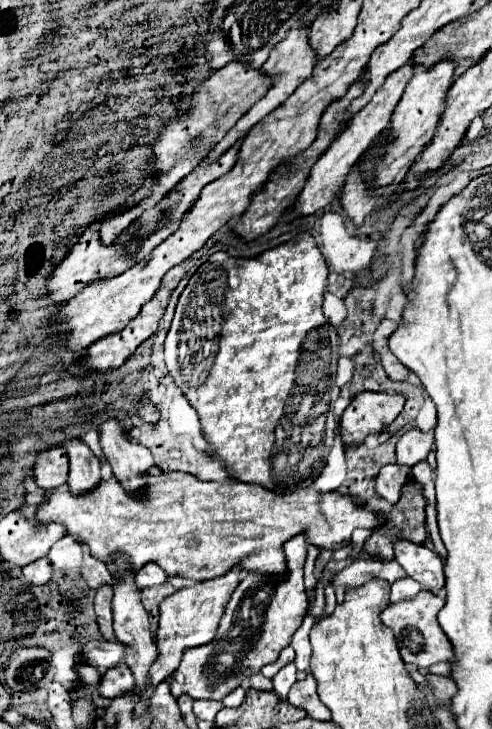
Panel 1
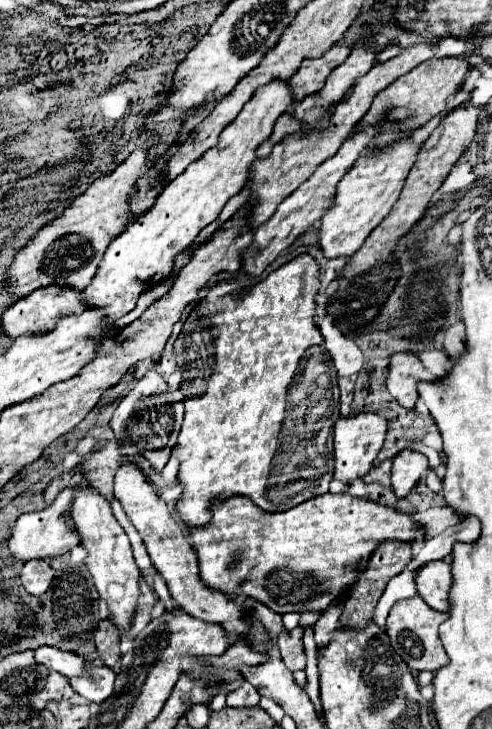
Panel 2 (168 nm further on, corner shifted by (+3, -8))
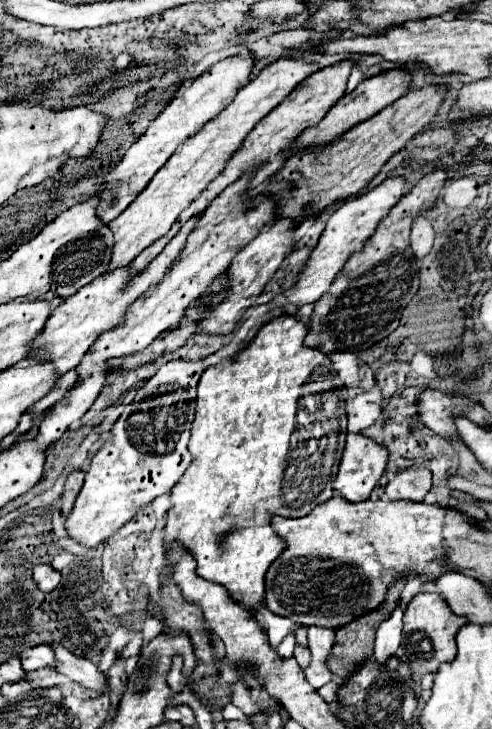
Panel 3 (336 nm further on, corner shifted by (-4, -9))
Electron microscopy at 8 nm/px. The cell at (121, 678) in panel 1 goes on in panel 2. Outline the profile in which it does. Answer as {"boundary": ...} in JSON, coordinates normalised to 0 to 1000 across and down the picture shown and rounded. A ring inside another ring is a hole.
{"boundary":[[[181,915],[181,920],[165,929],[140,931],[144,942],[169,953],[181,964],[205,967],[222,953],[230,953],[230,937],[234,937],[234,920],[222,915]]]}

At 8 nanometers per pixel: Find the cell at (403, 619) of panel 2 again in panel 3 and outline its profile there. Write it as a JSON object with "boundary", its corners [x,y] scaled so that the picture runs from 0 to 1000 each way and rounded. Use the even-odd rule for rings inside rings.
{"boundary":[[[850,815],[837,820],[829,834],[821,837],[821,867],[817,867],[817,889],[833,903],[841,916],[858,922],[886,922],[894,908],[915,908],[927,903],[927,867],[947,856],[939,845],[915,840],[907,823],[890,815]]]}

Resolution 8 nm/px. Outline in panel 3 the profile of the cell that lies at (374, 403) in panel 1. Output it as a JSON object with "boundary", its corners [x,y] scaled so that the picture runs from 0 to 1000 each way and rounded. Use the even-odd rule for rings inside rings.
{"boundary":[[[707,595],[679,672],[707,689],[752,683],[789,634],[789,617],[736,595]]]}

